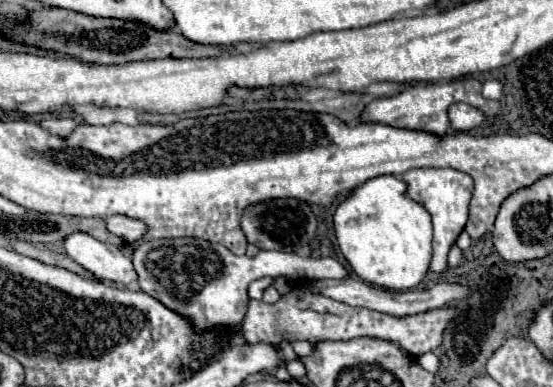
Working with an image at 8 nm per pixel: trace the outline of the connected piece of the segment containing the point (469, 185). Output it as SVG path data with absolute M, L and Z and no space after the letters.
M425 167L425 169L411 169L401 175L407 185L405 195L417 203L421 203L433 221L433 259L431 271L443 273L447 265L447 253L455 245L457 235L463 231L467 223L467 207L473 193L473 179L467 173L461 173L451 167Z

